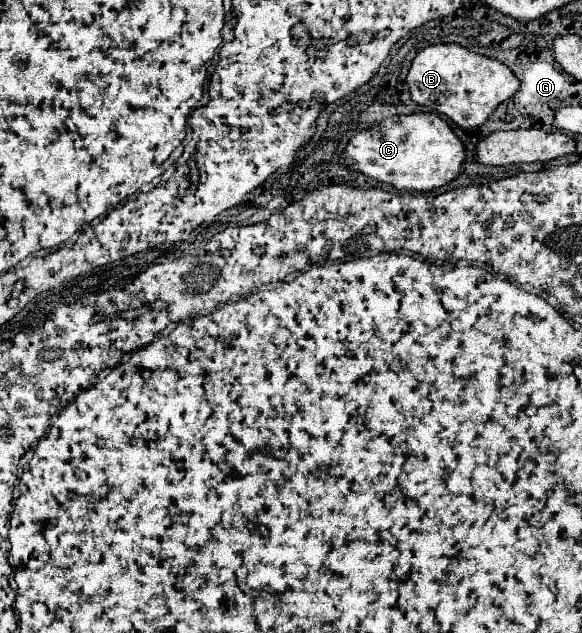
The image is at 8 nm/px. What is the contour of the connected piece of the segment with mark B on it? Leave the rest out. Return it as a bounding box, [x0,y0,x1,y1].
[406,44,520,128]

